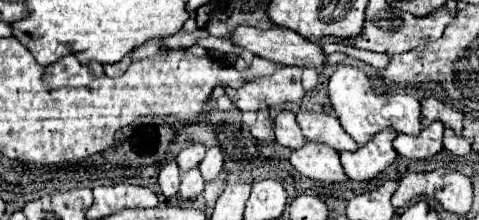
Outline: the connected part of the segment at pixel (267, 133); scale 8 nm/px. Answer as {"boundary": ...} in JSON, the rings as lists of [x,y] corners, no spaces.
{"boundary":[[[259,109],[257,113],[257,123],[251,127],[251,135],[267,145],[275,145],[275,133],[273,133],[273,121],[269,119],[267,109]]]}

